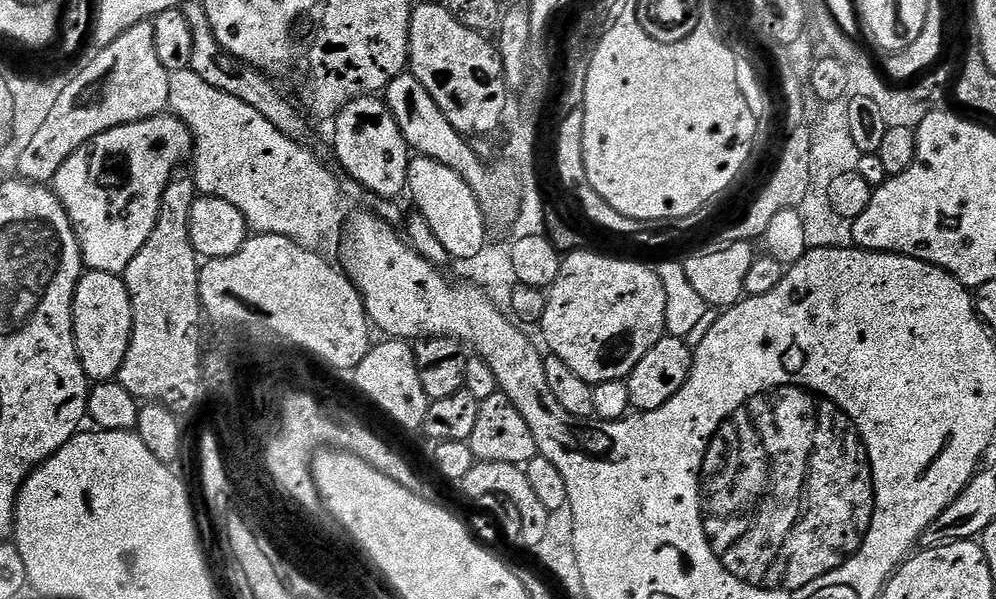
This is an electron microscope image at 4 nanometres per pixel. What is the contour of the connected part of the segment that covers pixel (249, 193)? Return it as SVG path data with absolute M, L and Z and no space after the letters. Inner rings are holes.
M191 68L171 73L168 81L168 108L171 115L178 117L192 135L191 159L196 160L194 179L200 196L222 198L222 202L238 206L249 229L256 234L282 234L313 250L319 249L319 244L324 244L331 238L332 231L340 224L340 180L316 157L317 153L313 149L291 141L272 122L258 114L253 106L248 106L241 98L234 98L233 95L210 86L205 79L192 72Z

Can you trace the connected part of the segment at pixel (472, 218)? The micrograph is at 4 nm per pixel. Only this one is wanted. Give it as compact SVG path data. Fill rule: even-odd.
M413 155L408 168L407 191L412 194L419 215L423 216L434 232L434 236L449 252L453 261L474 258L484 245L489 243L489 225L484 219L474 190L450 166L434 162L434 158Z

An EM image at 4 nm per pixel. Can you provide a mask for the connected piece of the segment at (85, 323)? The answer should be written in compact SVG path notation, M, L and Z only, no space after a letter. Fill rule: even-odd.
M85 271L78 283L72 303L72 329L74 342L78 350L78 358L82 362L82 370L89 381L116 380L122 370L122 362L126 362L126 350L132 337L132 299L128 287L124 284L123 275L115 272Z

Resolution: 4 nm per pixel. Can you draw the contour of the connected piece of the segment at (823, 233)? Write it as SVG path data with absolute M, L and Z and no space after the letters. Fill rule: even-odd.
M847 103L825 104L820 110L816 128L811 129L812 188L806 190L806 198L802 198L799 206L802 227L809 248L850 248L853 247L852 221L844 220L838 214L834 214L834 206L830 206L830 182L834 182L834 178L839 178L841 174L854 172L862 154L858 146L854 146L854 137L850 134L850 114Z

